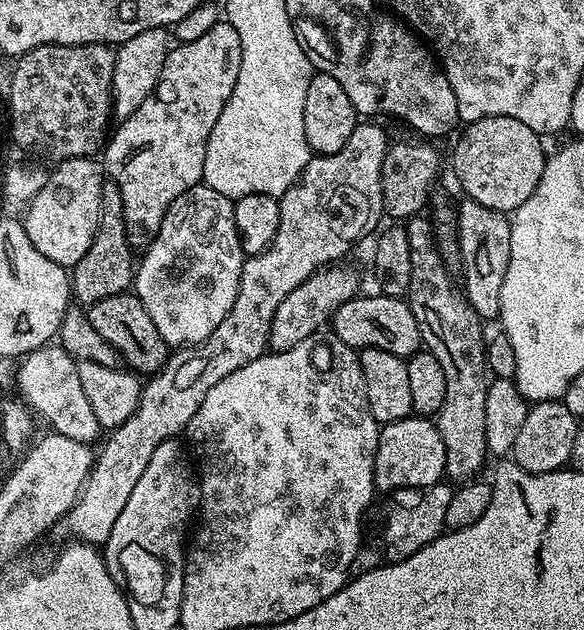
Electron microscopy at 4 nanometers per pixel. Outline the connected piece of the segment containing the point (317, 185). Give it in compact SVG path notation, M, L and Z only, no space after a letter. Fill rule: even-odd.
M362 121L353 129L351 138L340 151L311 156L297 183L278 201L280 219L276 235L265 246L263 253L255 252L243 260L240 287L236 303L232 303L232 311L220 319L220 327L216 327L216 331L212 331L212 335L208 335L208 339L204 339L201 345L182 347L171 352L161 369L143 384L138 410L124 424L117 425L107 436L110 438L106 442L101 442L102 450L97 450L82 494L64 518L64 525L70 528L70 533L74 536L71 538L95 547L105 546L112 527L116 527L116 519L120 519L120 511L124 511L124 503L128 503L128 495L132 495L140 475L144 475L156 447L187 432L192 415L196 415L196 411L200 411L200 403L204 403L204 395L208 395L208 391L212 391L220 379L228 379L232 371L251 368L265 354L262 352L267 352L272 315L276 315L276 307L280 307L284 295L288 295L292 287L300 287L300 283L304 283L304 279L308 279L308 275L316 270L343 260L343 256L362 237L370 232L373 234L379 228L378 223L384 217L383 159L389 146L381 124Z

